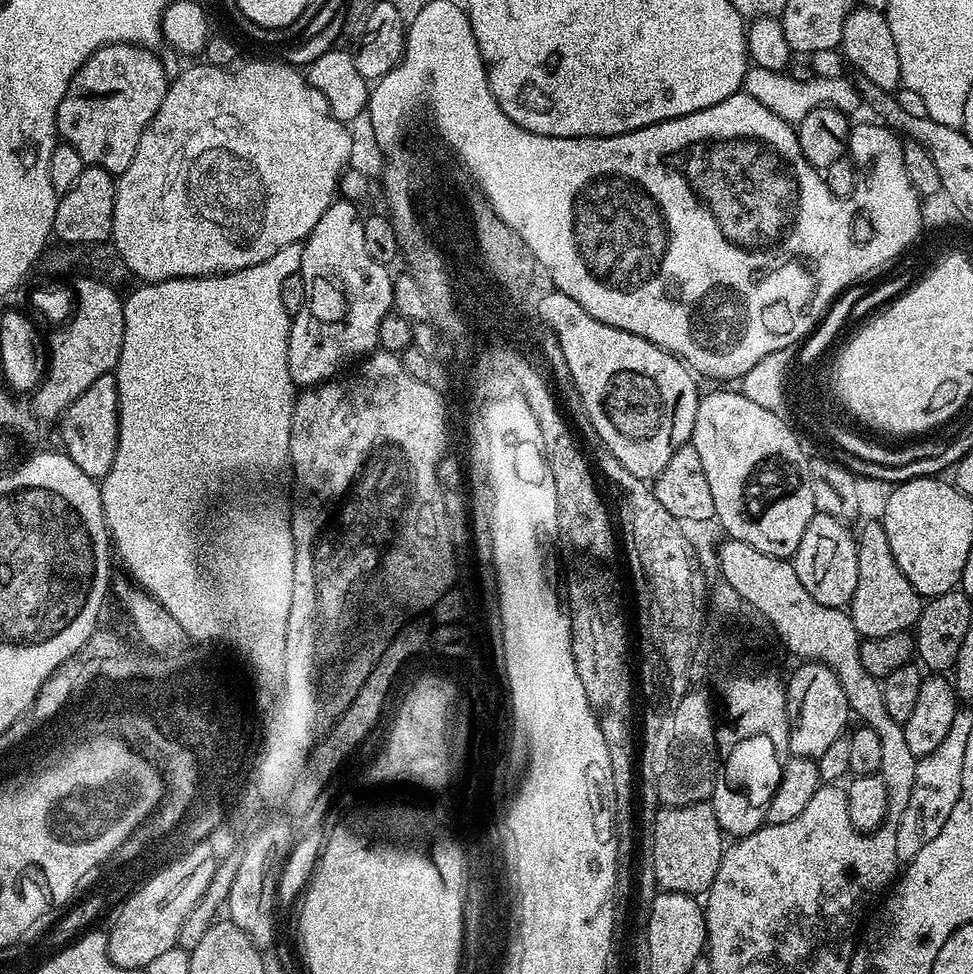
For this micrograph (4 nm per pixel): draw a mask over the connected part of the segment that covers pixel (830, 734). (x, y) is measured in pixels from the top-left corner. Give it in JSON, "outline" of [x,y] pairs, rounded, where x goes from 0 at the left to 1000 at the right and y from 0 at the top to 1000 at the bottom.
{"outline":[[[826,680],[822,684],[808,698],[810,771],[816,776],[839,780],[868,755],[867,746],[874,738],[874,730],[865,701],[858,694],[857,688],[847,681]]]}

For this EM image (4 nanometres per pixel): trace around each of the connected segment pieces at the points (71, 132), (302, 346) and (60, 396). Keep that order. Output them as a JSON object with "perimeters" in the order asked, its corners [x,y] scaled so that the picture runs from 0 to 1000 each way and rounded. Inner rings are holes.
{"perimeters":[[[[110,45],[109,48],[101,50],[99,54],[91,60],[80,72],[80,76],[76,76],[76,80],[72,84],[72,88],[68,92],[68,97],[64,101],[64,105],[60,109],[60,117],[58,118],[58,133],[61,143],[65,147],[76,150],[76,154],[80,154],[80,158],[85,162],[87,169],[104,172],[116,179],[128,177],[134,170],[134,166],[138,163],[138,154],[142,154],[142,142],[146,142],[146,133],[150,133],[150,129],[158,121],[158,117],[162,117],[162,109],[166,109],[166,101],[171,101],[171,92],[173,91],[175,80],[169,75],[169,63],[159,52],[146,49],[143,45]]],[[[342,205],[335,220],[327,224],[327,232],[323,232],[323,236],[319,236],[319,240],[310,247],[306,281],[314,294],[314,310],[310,318],[299,325],[300,338],[296,344],[298,388],[309,399],[342,389],[357,379],[354,377],[361,370],[369,371],[387,360],[388,335],[393,335],[393,326],[397,326],[397,322],[405,316],[404,280],[399,280],[402,278],[396,272],[384,269],[384,265],[380,265],[376,258],[376,247],[372,241],[374,222],[366,214],[369,213],[361,205]]],[[[97,289],[96,292],[82,292],[82,324],[78,324],[78,330],[66,345],[58,345],[58,353],[53,353],[53,366],[48,371],[48,381],[40,397],[37,398],[32,408],[32,422],[38,432],[53,431],[61,432],[66,422],[80,409],[80,405],[88,405],[92,396],[97,393],[97,388],[105,388],[112,385],[118,379],[125,351],[127,350],[127,310],[124,301],[118,295]]]]}

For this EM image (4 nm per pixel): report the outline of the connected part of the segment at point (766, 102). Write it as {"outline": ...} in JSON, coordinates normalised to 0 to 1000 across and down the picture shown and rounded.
{"outline":[[[776,68],[770,69],[768,76],[765,77],[764,93],[771,101],[779,101],[787,113],[795,113],[800,121],[809,123],[811,127],[818,129],[832,113],[838,111],[852,110],[859,111],[868,117],[877,117],[886,111],[884,93],[880,91],[879,85],[867,78],[859,80],[843,79],[836,77],[835,82],[821,82],[818,78],[810,78],[809,73],[797,74]]]}

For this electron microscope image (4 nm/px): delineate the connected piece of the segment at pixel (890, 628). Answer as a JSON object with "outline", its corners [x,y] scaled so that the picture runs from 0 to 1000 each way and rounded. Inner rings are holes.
{"outline":[[[903,533],[896,534],[885,546],[880,556],[882,565],[882,602],[874,621],[874,631],[885,654],[914,653],[934,648],[946,632],[948,613],[935,602],[931,589],[923,585],[919,569],[915,569],[915,556]]]}

